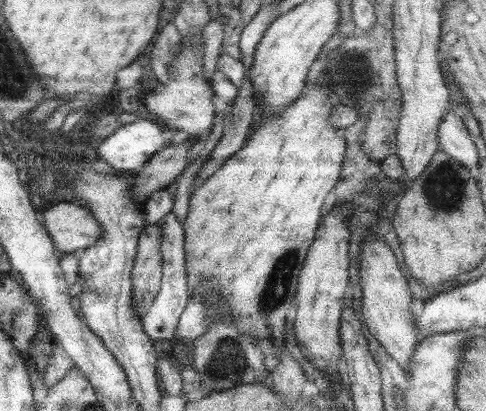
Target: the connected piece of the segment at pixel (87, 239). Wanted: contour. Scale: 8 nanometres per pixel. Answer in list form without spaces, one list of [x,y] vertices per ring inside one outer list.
[[[59,202],[43,209],[41,221],[56,248],[67,254],[86,249],[100,240],[102,228],[85,206]]]

